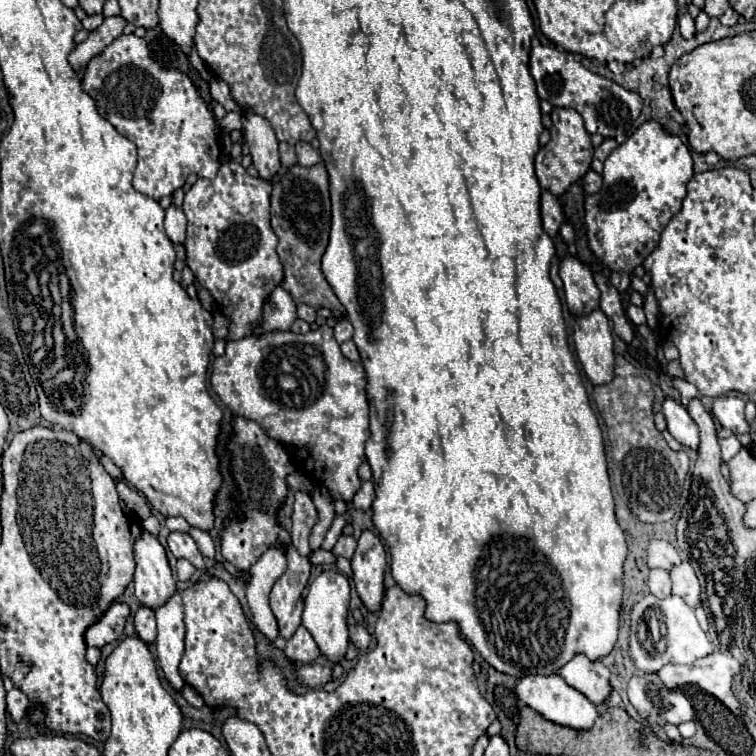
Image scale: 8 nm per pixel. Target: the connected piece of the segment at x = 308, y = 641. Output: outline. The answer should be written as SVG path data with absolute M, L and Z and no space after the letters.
M298 628L296 634L288 640L284 654L294 662L310 664L320 656L320 650L318 650L318 644L314 642L312 634L306 628Z

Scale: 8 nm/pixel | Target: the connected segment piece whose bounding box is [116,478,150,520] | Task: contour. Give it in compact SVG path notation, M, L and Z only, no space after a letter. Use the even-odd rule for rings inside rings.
M122 478L116 480L116 488L118 488L120 498L126 502L126 506L128 506L130 510L134 510L142 520L146 520L146 518L150 516L150 510L148 510L148 506L146 506L146 498L144 498L142 494L130 490Z

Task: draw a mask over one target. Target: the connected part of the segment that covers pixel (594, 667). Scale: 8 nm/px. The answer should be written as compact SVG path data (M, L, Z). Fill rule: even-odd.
M574 656L560 670L560 676L566 684L582 692L594 706L602 706L612 692L610 670L602 662L592 664L586 656Z

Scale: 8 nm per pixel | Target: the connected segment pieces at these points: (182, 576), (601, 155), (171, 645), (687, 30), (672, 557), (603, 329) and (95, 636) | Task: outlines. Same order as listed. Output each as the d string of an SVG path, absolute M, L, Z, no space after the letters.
M178 560L178 562L176 562L176 576L178 576L178 580L188 582L194 572L196 572L196 568L194 568L188 560Z
M608 138L608 140L604 140L598 148L596 148L596 152L594 152L594 160L592 160L592 170L596 170L598 174L602 172L602 164L604 164L604 160L608 158L608 154L616 148L618 144L616 144L616 140L612 140L612 138Z
M176 592L168 604L156 608L158 622L158 638L156 638L156 654L160 668L164 670L166 680L174 690L182 690L186 686L180 676L180 660L184 654L184 622L182 622L182 602Z
M684 12L684 14L680 16L680 20L678 20L678 26L680 26L680 34L682 34L684 38L692 38L692 36L696 34L694 20L692 20L692 16L690 16L688 12Z
M650 540L648 544L648 568L664 568L672 570L674 564L680 562L676 548L666 540Z
M600 310L576 318L573 344L577 359L594 386L608 384L614 378L612 329Z
M114 602L112 608L86 632L86 644L102 648L110 642L116 642L124 634L126 620L130 616L130 606L126 602Z

